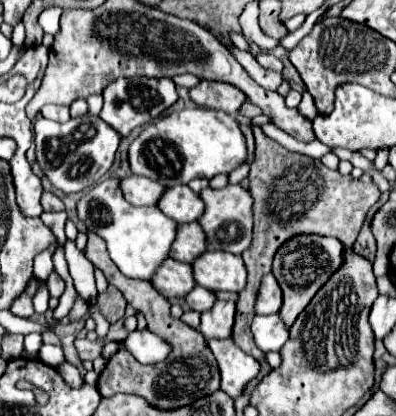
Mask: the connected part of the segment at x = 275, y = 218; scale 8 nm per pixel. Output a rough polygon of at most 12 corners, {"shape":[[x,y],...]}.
{"shape":[[254,127],[254,239],[232,341],[250,323],[274,251],[302,233],[352,247],[380,199],[370,175],[340,175]]}

